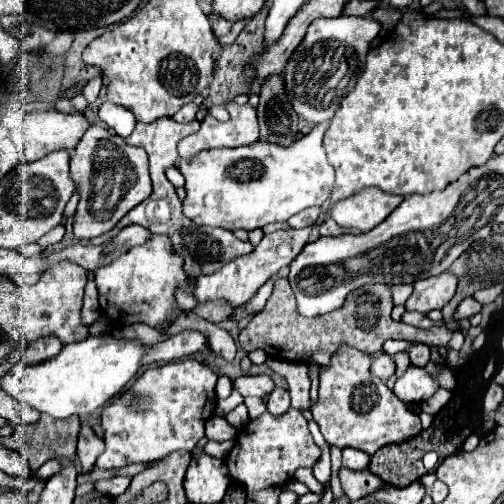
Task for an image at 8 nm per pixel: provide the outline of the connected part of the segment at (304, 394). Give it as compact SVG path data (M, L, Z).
M268 358L266 364L284 376L288 384L288 392L291 398L291 407L294 410L310 409L311 378L308 378L308 368L302 362L286 362L286 360L272 360Z

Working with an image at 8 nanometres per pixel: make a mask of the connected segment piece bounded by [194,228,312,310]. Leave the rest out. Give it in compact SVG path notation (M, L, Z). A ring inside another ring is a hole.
M302 228L302 230L280 230L280 232L272 232L266 234L262 238L262 242L254 248L252 254L244 256L244 258L236 258L228 264L224 264L218 274L212 276L200 276L194 280L194 298L198 302L212 302L212 300L226 300L232 310L244 306L250 302L250 298L258 292L258 288L270 278L274 276L282 266L288 266L298 254L300 250L306 246L306 242L310 240L310 232L312 228Z

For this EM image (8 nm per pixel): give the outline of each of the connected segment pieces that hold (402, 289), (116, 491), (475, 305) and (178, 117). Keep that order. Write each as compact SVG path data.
M402 284L402 286L392 286L392 296L394 296L394 304L404 304L408 300L408 296L412 294L412 284Z
M110 478L110 480L100 480L100 482L94 482L94 490L106 494L106 496L120 496L126 492L130 484L130 478Z
M468 296L468 298L464 298L464 300L460 302L458 310L454 312L454 320L460 320L460 318L470 318L472 314L476 314L476 312L480 312L480 310L482 310L482 304L480 304L478 300L474 300L472 296Z
M190 102L190 104L182 106L182 108L180 108L172 118L174 118L176 122L192 122L194 116L196 116L196 104Z

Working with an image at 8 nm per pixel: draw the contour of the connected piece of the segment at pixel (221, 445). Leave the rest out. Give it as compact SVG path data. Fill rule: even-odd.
M228 440L228 442L208 442L206 446L204 446L204 452L206 454L212 454L212 456L216 456L216 458L226 458L228 456L228 452L232 450L232 446L234 446L234 440Z

